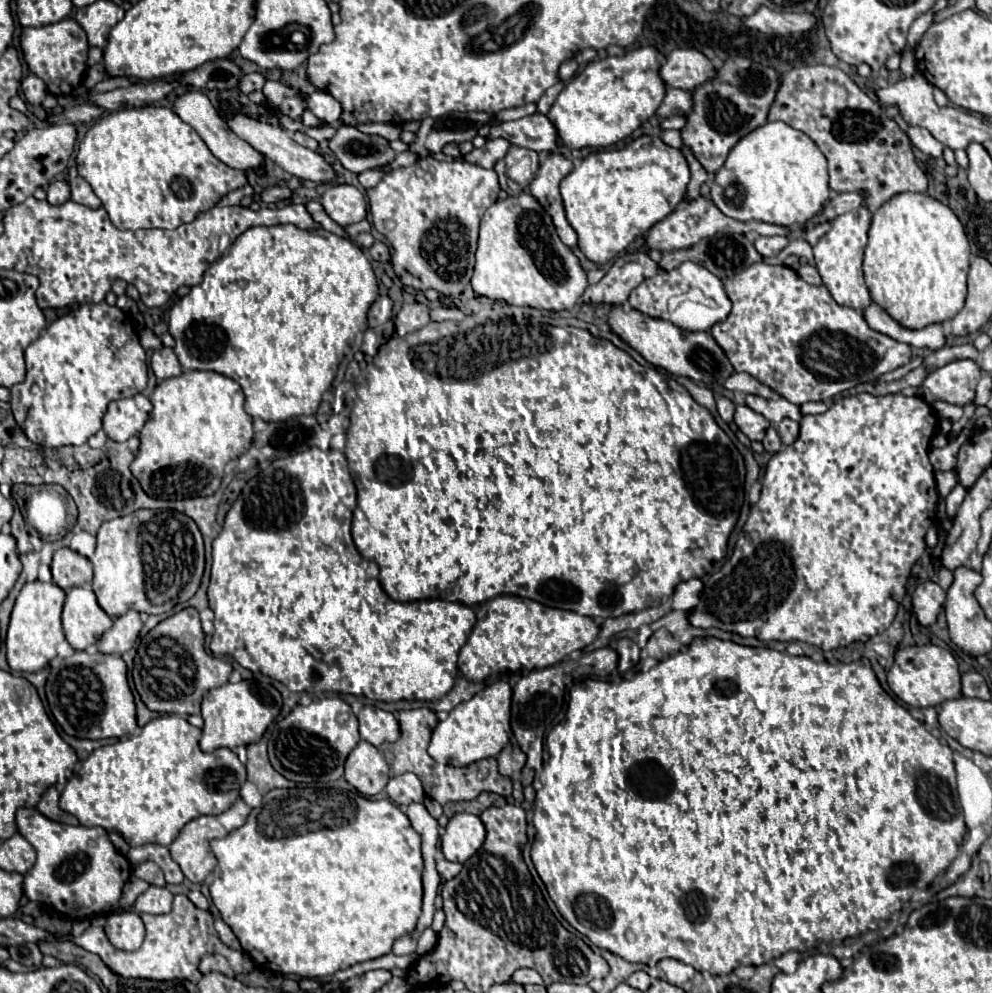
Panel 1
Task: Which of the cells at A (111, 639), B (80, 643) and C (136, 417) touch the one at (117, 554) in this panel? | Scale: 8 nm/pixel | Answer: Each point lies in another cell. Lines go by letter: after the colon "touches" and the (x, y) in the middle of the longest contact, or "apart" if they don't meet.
A: touches (128, 610)
B: touches (99, 604)
C: apart

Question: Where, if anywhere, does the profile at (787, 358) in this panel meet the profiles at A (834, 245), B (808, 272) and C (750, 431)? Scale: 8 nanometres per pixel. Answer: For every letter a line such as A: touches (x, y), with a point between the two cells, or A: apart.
A: touches (837, 302)
B: touches (805, 280)
C: apart

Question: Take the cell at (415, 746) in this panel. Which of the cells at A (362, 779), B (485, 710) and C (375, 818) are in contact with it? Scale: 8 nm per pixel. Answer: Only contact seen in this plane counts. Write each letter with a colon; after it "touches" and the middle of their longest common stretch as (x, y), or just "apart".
A: touches (385, 760)
B: touches (450, 764)
C: apart

